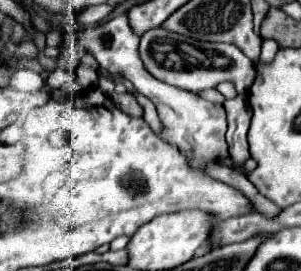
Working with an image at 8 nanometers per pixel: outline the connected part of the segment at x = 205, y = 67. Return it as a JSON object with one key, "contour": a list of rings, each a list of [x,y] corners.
{"contour":[[[153,29],[141,35],[139,43],[139,55],[145,65],[145,69],[159,81],[199,93],[209,87],[217,87],[223,81],[235,83],[237,93],[249,91],[253,79],[255,79],[255,63],[237,47],[229,43],[205,43],[195,39],[185,39],[183,35]]]}

